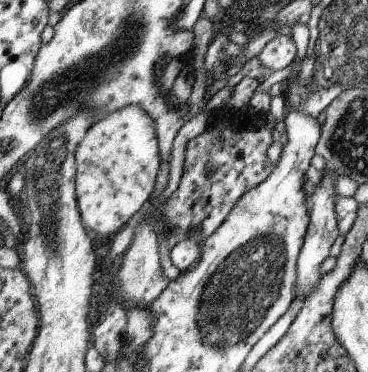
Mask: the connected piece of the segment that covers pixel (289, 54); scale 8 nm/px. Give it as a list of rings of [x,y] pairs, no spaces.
[[[276,34],[258,54],[261,64],[272,72],[283,70],[293,64],[296,58],[296,44],[290,36]]]

